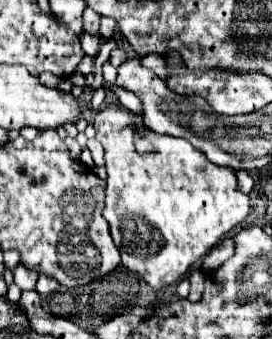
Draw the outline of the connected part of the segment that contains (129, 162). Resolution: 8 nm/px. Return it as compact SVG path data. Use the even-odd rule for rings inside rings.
M108 104L94 116L94 128L106 152L108 188L104 218L110 224L120 254L132 254L122 258L122 266L140 274L152 288L180 280L226 232L246 220L250 200L240 192L236 172L212 164L188 140L150 132L142 112L136 114L120 104ZM134 128L146 132L156 142L154 152L136 152Z

